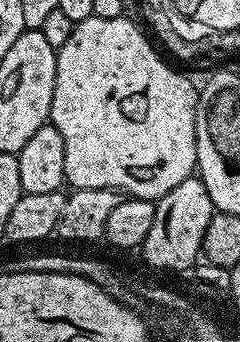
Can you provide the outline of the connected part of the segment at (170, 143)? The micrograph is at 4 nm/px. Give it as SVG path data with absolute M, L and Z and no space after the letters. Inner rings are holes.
M129 16L113 17L89 17L77 22L68 35L68 43L56 50L56 87L52 95L52 107L50 108L49 124L64 135L64 171L66 172L66 185L71 190L76 189L113 189L121 191L131 197L139 197L145 201L157 202L159 197L168 195L172 187L180 187L184 179L188 179L196 169L198 156L196 155L196 111L198 110L199 90L182 73L177 73L168 62L162 61L163 54L150 46L150 41L133 25Z

